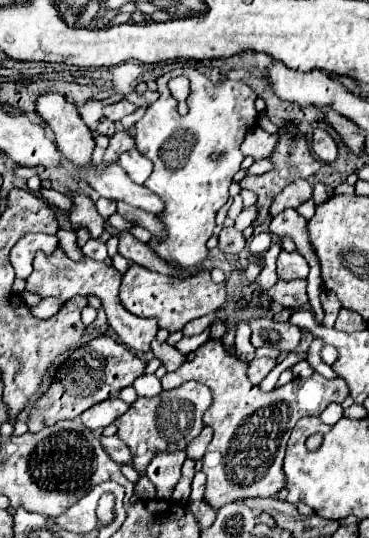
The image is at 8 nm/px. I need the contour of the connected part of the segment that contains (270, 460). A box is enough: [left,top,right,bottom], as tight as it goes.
[160,340,348,510]

